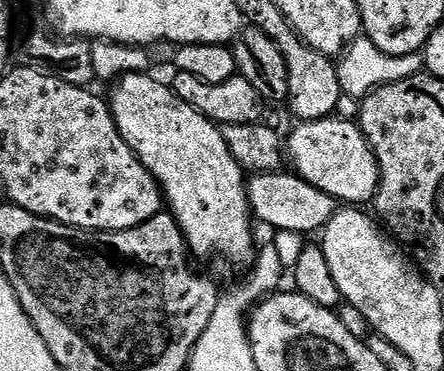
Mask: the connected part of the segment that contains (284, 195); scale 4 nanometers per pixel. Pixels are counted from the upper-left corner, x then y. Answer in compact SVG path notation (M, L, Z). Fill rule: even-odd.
M286 170L260 171L247 179L247 201L254 218L279 231L315 231L326 227L337 210L337 201L329 193L309 185L297 173L286 175Z

